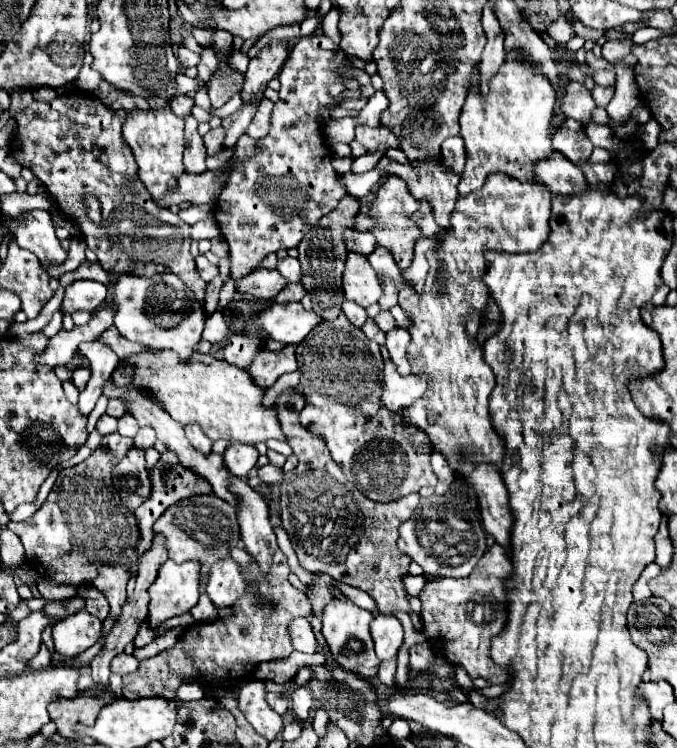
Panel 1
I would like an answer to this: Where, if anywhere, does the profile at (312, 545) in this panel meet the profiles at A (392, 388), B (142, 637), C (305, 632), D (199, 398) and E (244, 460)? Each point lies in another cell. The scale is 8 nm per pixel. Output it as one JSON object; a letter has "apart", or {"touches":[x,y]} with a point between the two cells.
{"A":"apart","B":"apart","C":"apart","D":{"touches":[280,422]},"E":"apart"}

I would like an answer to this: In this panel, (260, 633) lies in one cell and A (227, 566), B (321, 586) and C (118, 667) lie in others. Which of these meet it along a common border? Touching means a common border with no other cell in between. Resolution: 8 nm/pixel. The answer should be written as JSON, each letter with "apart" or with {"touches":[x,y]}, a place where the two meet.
{"A":{"touches":[238,599]},"B":{"touches":[309,600]},"C":{"touches":[132,671]}}

